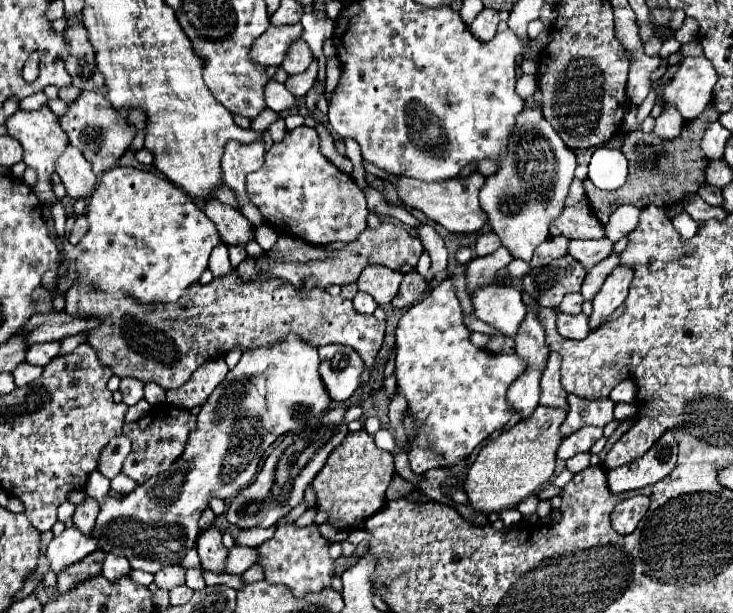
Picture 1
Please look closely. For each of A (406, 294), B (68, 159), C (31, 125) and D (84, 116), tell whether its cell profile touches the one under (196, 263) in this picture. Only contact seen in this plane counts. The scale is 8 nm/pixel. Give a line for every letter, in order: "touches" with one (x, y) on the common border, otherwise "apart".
A: apart
B: touches (94, 189)
C: apart
D: touches (107, 170)

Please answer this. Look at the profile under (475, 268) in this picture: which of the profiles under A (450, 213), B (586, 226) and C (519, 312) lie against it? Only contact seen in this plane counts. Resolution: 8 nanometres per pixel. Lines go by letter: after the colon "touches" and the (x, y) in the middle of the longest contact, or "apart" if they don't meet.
A: apart
B: apart
C: touches (483, 286)

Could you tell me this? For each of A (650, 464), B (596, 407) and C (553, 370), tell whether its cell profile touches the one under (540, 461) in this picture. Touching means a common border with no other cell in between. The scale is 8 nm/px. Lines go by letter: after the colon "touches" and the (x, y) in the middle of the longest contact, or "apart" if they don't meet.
A: apart
B: touches (562, 423)
C: touches (553, 407)

